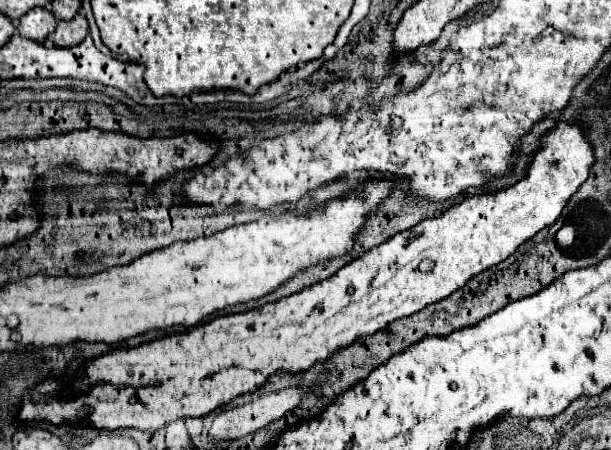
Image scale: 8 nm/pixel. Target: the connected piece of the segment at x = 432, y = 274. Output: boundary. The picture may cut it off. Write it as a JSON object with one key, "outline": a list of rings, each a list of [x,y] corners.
{"outline":[[[559,120],[551,130],[547,130],[541,138],[539,138],[539,150],[533,152],[531,156],[531,164],[527,168],[527,176],[523,180],[519,180],[517,184],[513,186],[507,186],[507,188],[501,188],[501,190],[495,190],[495,192],[489,192],[489,194],[475,194],[475,196],[469,196],[465,198],[463,202],[451,206],[449,210],[445,210],[443,214],[435,216],[435,218],[427,218],[423,222],[419,222],[417,226],[409,228],[409,230],[403,230],[399,234],[395,234],[393,238],[385,240],[383,244],[371,248],[369,252],[365,252],[363,256],[355,258],[353,262],[345,264],[337,274],[333,274],[331,278],[325,278],[313,286],[307,286],[303,288],[301,292],[295,292],[287,298],[281,298],[277,302],[269,302],[265,304],[263,308],[255,308],[255,310],[247,310],[247,312],[241,312],[241,314],[227,314],[227,316],[221,316],[221,318],[215,318],[207,324],[197,324],[181,334],[167,334],[159,340],[151,340],[147,344],[141,344],[141,346],[135,346],[135,348],[117,348],[117,350],[111,350],[95,360],[89,360],[87,362],[87,374],[81,378],[81,380],[75,380],[73,384],[61,384],[57,380],[47,380],[47,382],[41,382],[33,394],[25,394],[23,396],[23,402],[19,406],[19,412],[17,412],[17,418],[23,418],[23,420],[49,420],[53,424],[59,424],[63,420],[77,420],[77,418],[85,418],[89,416],[89,422],[101,430],[117,430],[117,428],[137,428],[137,430],[143,430],[143,432],[155,432],[155,430],[161,430],[165,428],[167,424],[175,422],[175,420],[181,420],[181,418],[199,418],[199,416],[207,416],[209,412],[225,406],[229,400],[237,398],[237,396],[243,396],[243,394],[251,394],[255,392],[257,388],[261,388],[263,384],[267,384],[267,380],[277,374],[277,372],[287,372],[287,374],[299,374],[299,372],[305,372],[309,370],[315,362],[323,362],[327,360],[329,356],[333,356],[337,350],[349,346],[353,340],[361,338],[361,336],[369,336],[369,334],[375,334],[377,330],[383,330],[389,322],[397,320],[397,318],[403,318],[403,316],[409,316],[421,308],[425,308],[427,304],[431,302],[437,302],[445,296],[449,296],[451,292],[455,292],[457,288],[461,288],[471,276],[479,274],[481,270],[489,268],[489,266],[495,266],[499,262],[503,262],[507,256],[511,256],[523,242],[527,242],[529,238],[533,238],[541,228],[545,226],[551,226],[561,210],[565,208],[565,204],[569,202],[571,194],[585,182],[585,178],[589,178],[589,170],[593,168],[593,162],[595,162],[595,156],[593,156],[593,146],[591,142],[587,140],[587,130],[581,122],[565,122],[565,120]]]}

